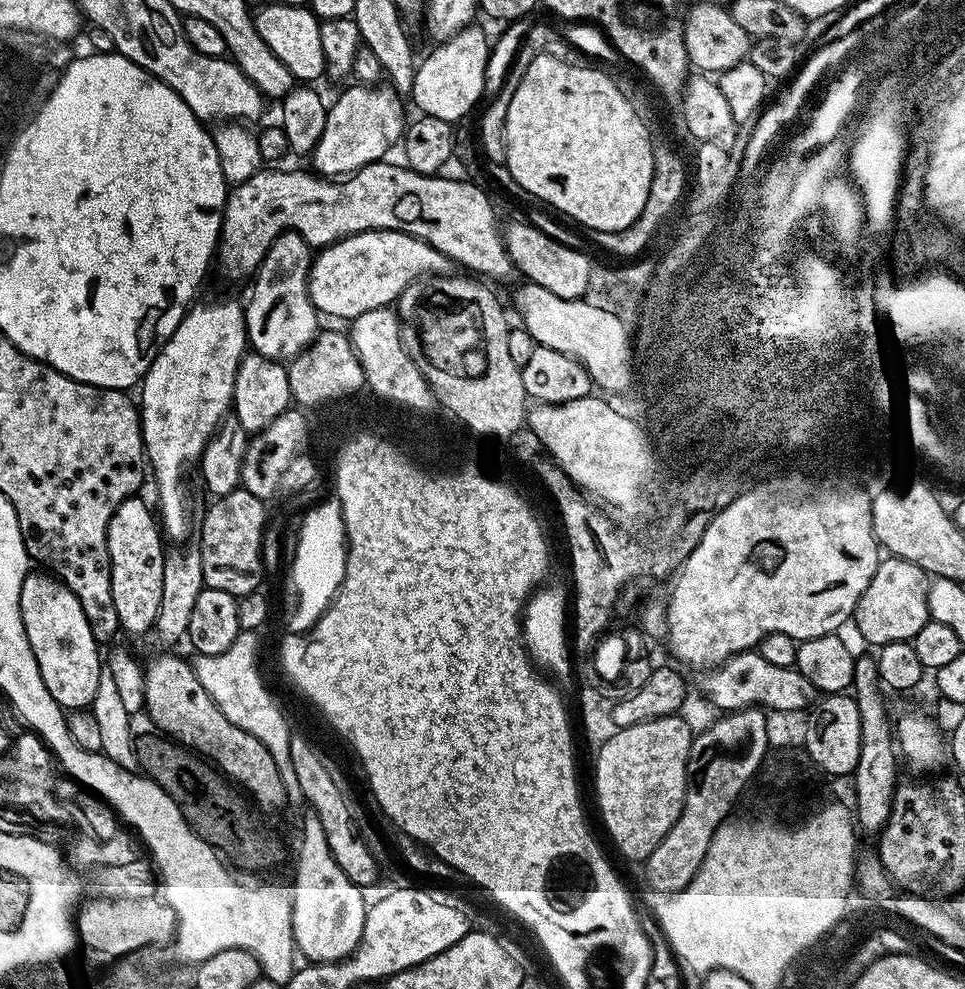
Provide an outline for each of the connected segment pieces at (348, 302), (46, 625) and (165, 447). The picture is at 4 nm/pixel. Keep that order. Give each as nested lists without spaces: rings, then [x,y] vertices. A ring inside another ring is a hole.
[[[359,232],[353,236],[342,238],[333,244],[327,244],[313,255],[312,268],[308,272],[308,293],[317,313],[337,316],[340,320],[351,322],[357,316],[370,310],[378,310],[395,305],[400,296],[419,276],[434,276],[449,271],[450,261],[434,246],[422,242],[405,232]]]
[[[32,570],[22,582],[20,617],[26,630],[26,638],[30,642],[30,650],[38,662],[42,682],[46,682],[46,690],[50,690],[50,694],[65,710],[91,706],[94,694],[98,694],[98,678],[102,671],[100,665],[102,648],[96,643],[94,634],[90,634],[90,622],[86,622],[86,614],[82,614],[82,602],[78,602],[78,598],[74,598],[71,590],[55,576],[44,570]]]
[[[232,300],[199,304],[185,315],[172,337],[160,347],[138,388],[146,460],[151,475],[152,472],[156,475],[156,496],[160,499],[158,524],[165,533],[180,532],[188,524],[184,471],[199,461],[208,439],[216,435],[221,420],[229,415],[238,366],[249,347],[241,305]]]

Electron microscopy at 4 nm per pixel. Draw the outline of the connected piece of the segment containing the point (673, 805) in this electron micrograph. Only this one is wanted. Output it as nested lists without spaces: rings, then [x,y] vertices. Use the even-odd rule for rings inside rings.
[[[677,714],[617,728],[595,753],[596,804],[609,838],[628,860],[647,861],[654,846],[678,822],[688,789],[688,755],[694,735],[682,717]]]

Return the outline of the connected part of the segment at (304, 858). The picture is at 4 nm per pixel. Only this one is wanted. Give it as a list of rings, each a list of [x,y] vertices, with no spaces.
[[[308,814],[304,825],[300,828],[300,850],[296,854],[296,881],[291,881],[293,900],[293,942],[295,951],[305,961],[313,964],[333,964],[339,960],[348,959],[358,945],[364,933],[366,922],[366,899],[364,900],[365,889],[361,885],[350,882],[346,874],[334,862],[330,854],[330,846],[326,842],[326,834],[322,830],[322,822],[318,822],[316,815]]]

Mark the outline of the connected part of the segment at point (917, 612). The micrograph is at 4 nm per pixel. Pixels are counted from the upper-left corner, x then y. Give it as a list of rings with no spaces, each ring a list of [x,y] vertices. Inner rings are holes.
[[[895,558],[881,559],[874,578],[870,578],[870,586],[866,586],[862,598],[858,598],[858,606],[854,613],[854,625],[856,624],[857,630],[860,631],[861,638],[873,646],[913,640],[918,634],[918,630],[922,630],[922,626],[930,619],[928,614],[929,583],[929,577],[918,566],[914,566],[914,562]]]

